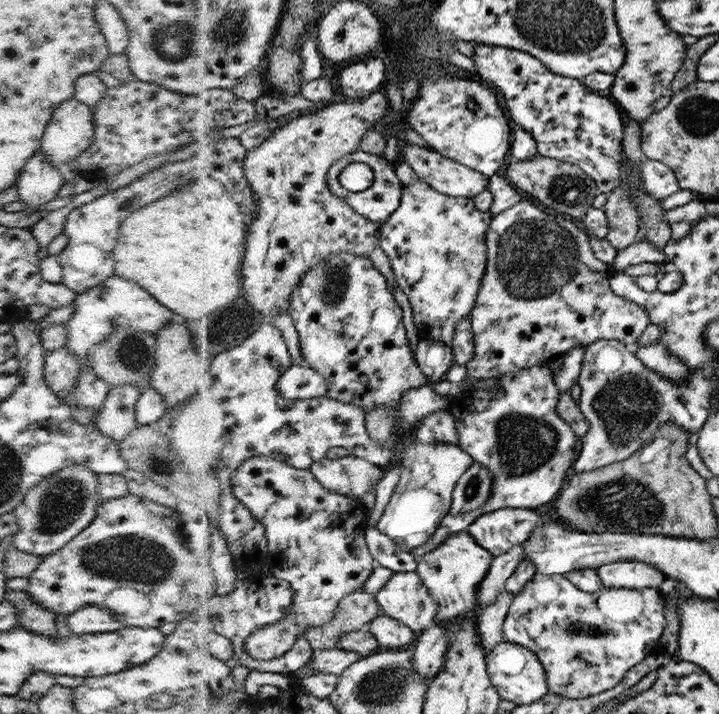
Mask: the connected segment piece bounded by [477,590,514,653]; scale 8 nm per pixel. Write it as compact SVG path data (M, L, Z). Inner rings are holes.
M504 590L489 607L477 615L477 629L486 653L504 641L505 620L513 597L512 593Z

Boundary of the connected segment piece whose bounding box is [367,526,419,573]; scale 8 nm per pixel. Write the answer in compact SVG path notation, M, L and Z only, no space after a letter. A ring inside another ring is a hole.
M377 526L368 527L367 540L374 558L385 567L392 567L397 573L419 570L419 560L413 551L404 550L397 541L384 534Z

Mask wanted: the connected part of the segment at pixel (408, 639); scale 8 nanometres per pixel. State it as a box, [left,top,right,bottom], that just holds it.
[369,613,419,650]

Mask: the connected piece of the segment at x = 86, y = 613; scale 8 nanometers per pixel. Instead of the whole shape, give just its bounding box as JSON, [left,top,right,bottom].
[66,606,125,635]

